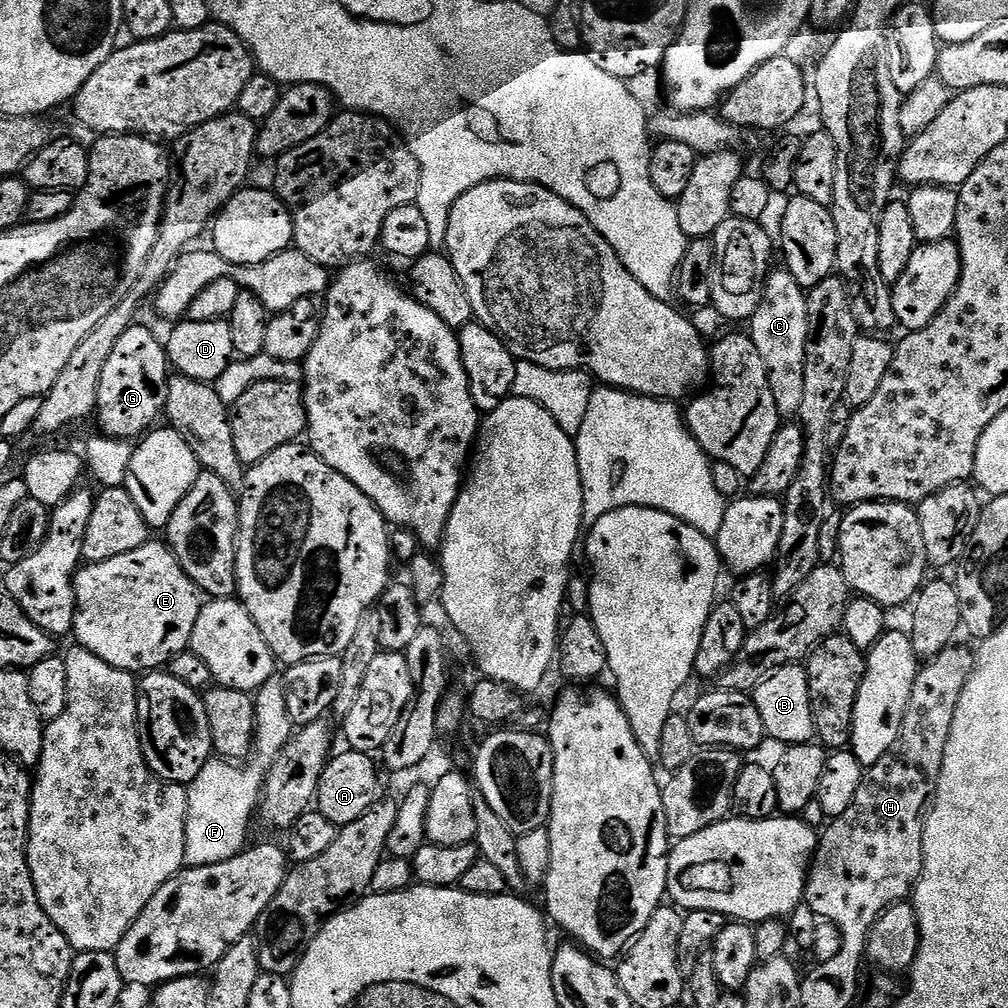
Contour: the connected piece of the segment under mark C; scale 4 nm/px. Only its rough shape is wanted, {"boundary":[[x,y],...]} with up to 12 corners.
{"boundary":[[765,279],[750,335],[781,417],[802,406],[808,298]]}

